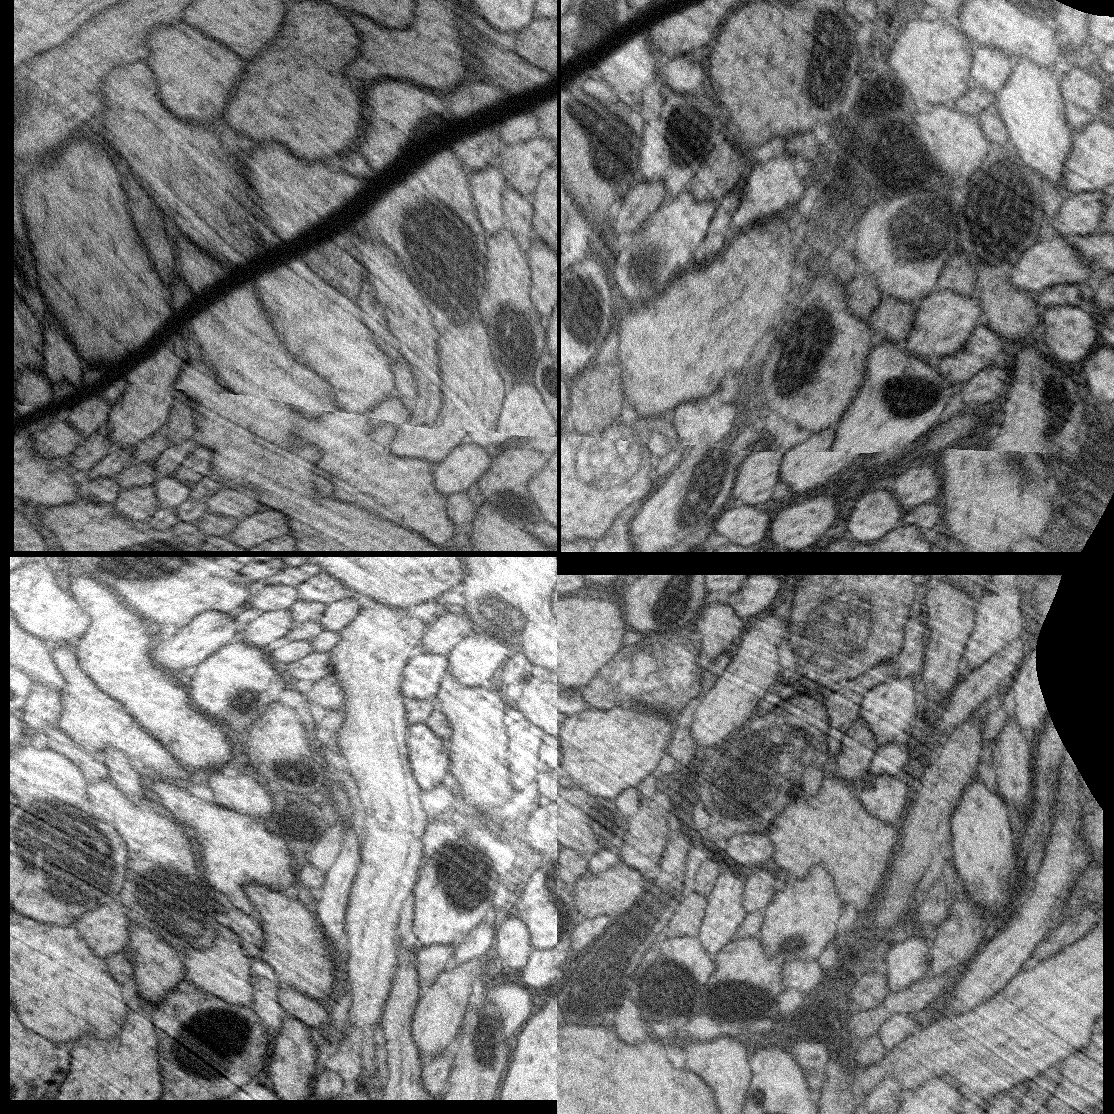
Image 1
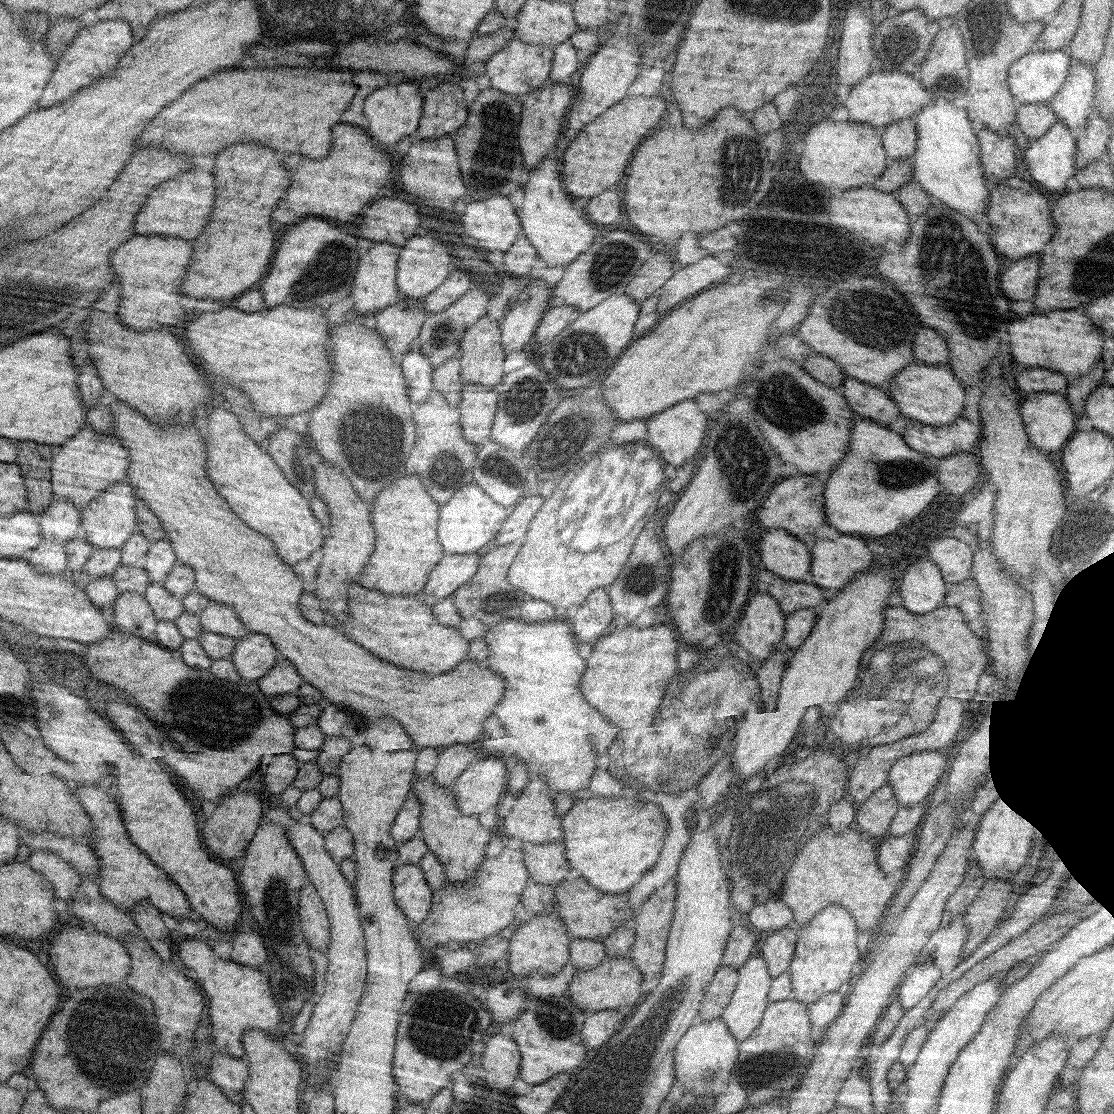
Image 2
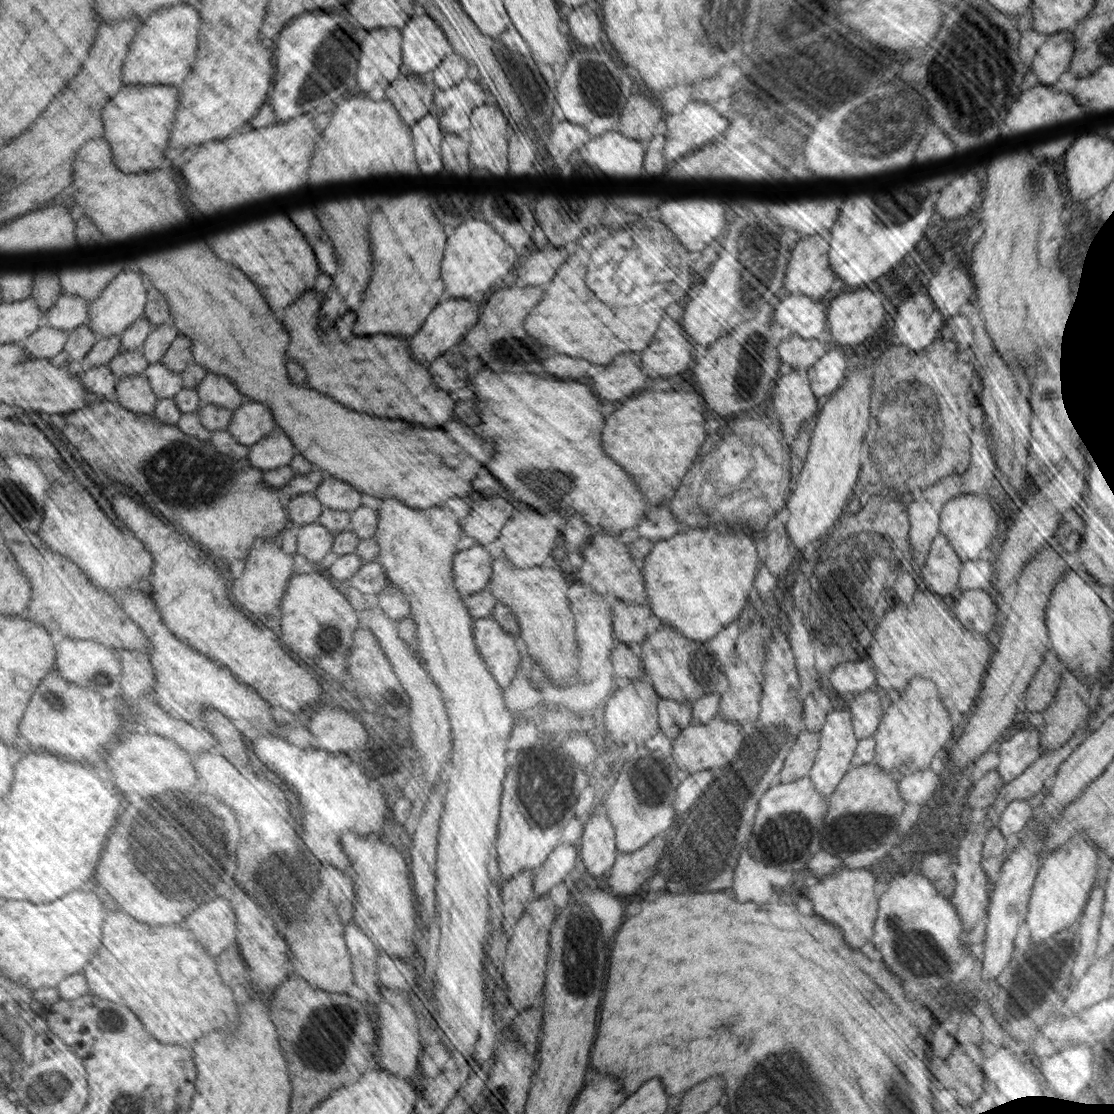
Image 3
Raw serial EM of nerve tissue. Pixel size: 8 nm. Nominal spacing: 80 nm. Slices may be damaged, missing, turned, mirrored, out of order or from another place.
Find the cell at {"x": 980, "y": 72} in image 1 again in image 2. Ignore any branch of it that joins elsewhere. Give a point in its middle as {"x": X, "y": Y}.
{"x": 897, "y": 140}

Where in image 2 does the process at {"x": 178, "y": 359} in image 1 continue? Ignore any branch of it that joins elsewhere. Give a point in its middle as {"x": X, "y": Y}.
{"x": 79, "y": 469}

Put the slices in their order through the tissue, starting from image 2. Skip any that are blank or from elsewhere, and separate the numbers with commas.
2, 3, 1

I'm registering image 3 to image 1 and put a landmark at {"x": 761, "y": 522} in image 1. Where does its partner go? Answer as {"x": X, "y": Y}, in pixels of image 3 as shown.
{"x": 820, "y": 311}

